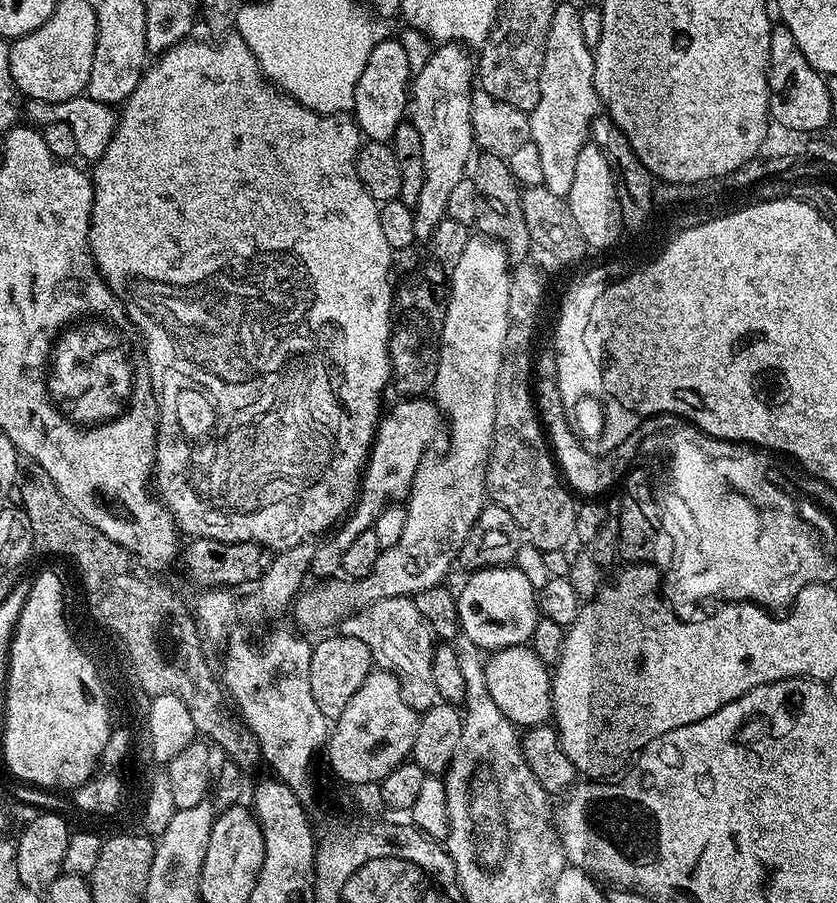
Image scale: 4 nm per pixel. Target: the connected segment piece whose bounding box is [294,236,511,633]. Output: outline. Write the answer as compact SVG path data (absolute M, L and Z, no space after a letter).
M474 236L471 237L467 244L466 249L459 255L459 260L451 267L452 284L451 290L448 290L448 313L444 319L444 329L440 335L440 357L436 363L436 380L432 383L431 395L434 397L434 403L440 409L443 419L446 421L446 436L448 432L448 453L445 456L432 456L429 455L418 466L418 470L414 474L414 482L412 483L412 490L406 497L406 507L408 513L406 514L406 526L402 530L402 538L398 538L398 542L394 546L383 549L380 557L374 562L374 570L370 570L370 574L366 574L362 580L350 580L347 578L328 578L320 584L317 588L309 587L307 590L301 591L294 601L294 612L296 608L296 624L297 629L303 630L305 633L316 632L319 628L328 628L331 626L339 625L341 620L345 620L347 616L352 615L353 612L358 612L362 608L367 608L370 604L376 604L380 600L389 600L390 598L398 598L399 596L407 596L415 598L422 590L430 590L431 588L443 585L444 575L452 568L452 563L457 563L460 555L460 548L466 542L466 538L470 534L470 530L474 526L474 522L480 516L480 511L483 510L486 503L486 489L484 483L486 482L486 470L488 469L488 455L492 449L492 438L494 432L494 414L496 413L496 399L498 398L498 386L500 385L500 374L506 359L504 355L504 346L509 343L508 338L508 310L509 310L509 278L510 273L510 258L505 251L503 245L495 243L487 237Z

